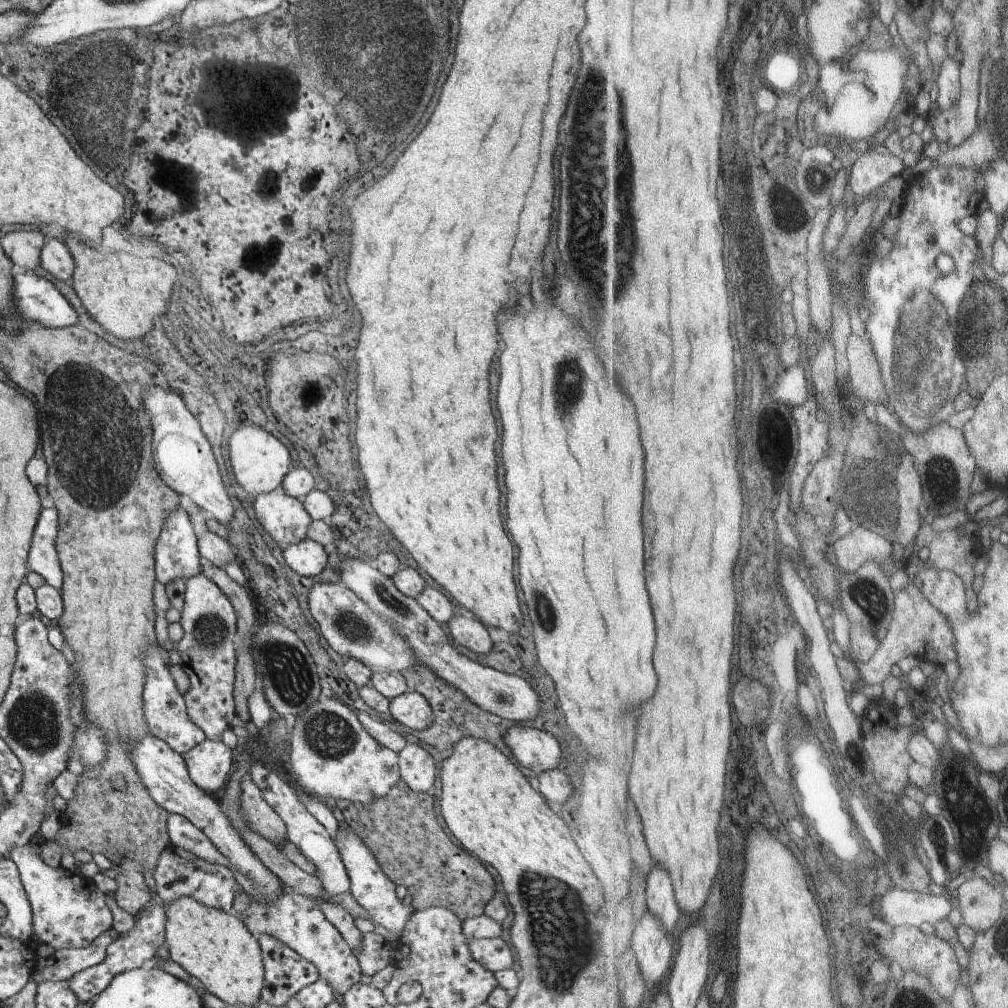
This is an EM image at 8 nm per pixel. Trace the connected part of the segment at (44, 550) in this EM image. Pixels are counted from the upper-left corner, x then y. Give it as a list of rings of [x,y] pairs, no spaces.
[[[55,507],[41,509],[34,528],[28,556],[28,568],[44,578],[56,590],[63,588],[63,572],[56,550],[58,540],[58,512]]]

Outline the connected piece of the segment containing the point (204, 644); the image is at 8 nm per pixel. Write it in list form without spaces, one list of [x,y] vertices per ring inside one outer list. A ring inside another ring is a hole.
[[[203,574],[189,578],[185,581],[185,585],[184,608],[182,608],[179,621],[184,629],[184,635],[173,647],[180,654],[180,666],[192,676],[188,692],[184,694],[186,712],[188,712],[188,718],[204,732],[206,739],[214,740],[214,742],[223,742],[224,732],[226,732],[226,729],[231,728],[237,717],[233,699],[236,682],[235,666],[237,662],[233,642],[236,634],[236,614],[224,592],[214,584],[214,581],[209,580]]]

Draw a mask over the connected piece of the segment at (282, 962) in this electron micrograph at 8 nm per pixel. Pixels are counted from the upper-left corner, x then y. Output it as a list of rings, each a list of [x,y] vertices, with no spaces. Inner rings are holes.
[[[262,934],[257,939],[262,951],[262,962],[264,962],[264,988],[260,994],[261,1000],[274,1007],[286,1005],[288,1000],[294,997],[299,990],[319,979],[316,966],[304,960],[276,936]]]

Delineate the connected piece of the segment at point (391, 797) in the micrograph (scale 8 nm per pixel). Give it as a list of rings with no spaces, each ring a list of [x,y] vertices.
[[[399,781],[390,788],[388,794],[374,802],[350,802],[336,801],[336,806],[341,809],[344,821],[370,848],[375,855],[376,862],[384,874],[390,878],[396,886],[400,886],[400,898],[404,898],[405,904],[411,904],[416,911],[423,911],[428,907],[444,907],[462,922],[467,918],[474,918],[475,914],[483,914],[488,901],[496,895],[496,884],[488,870],[472,855],[456,846],[452,838],[448,838],[448,830],[440,826],[434,798],[430,794],[416,794],[408,788],[404,781]]]

